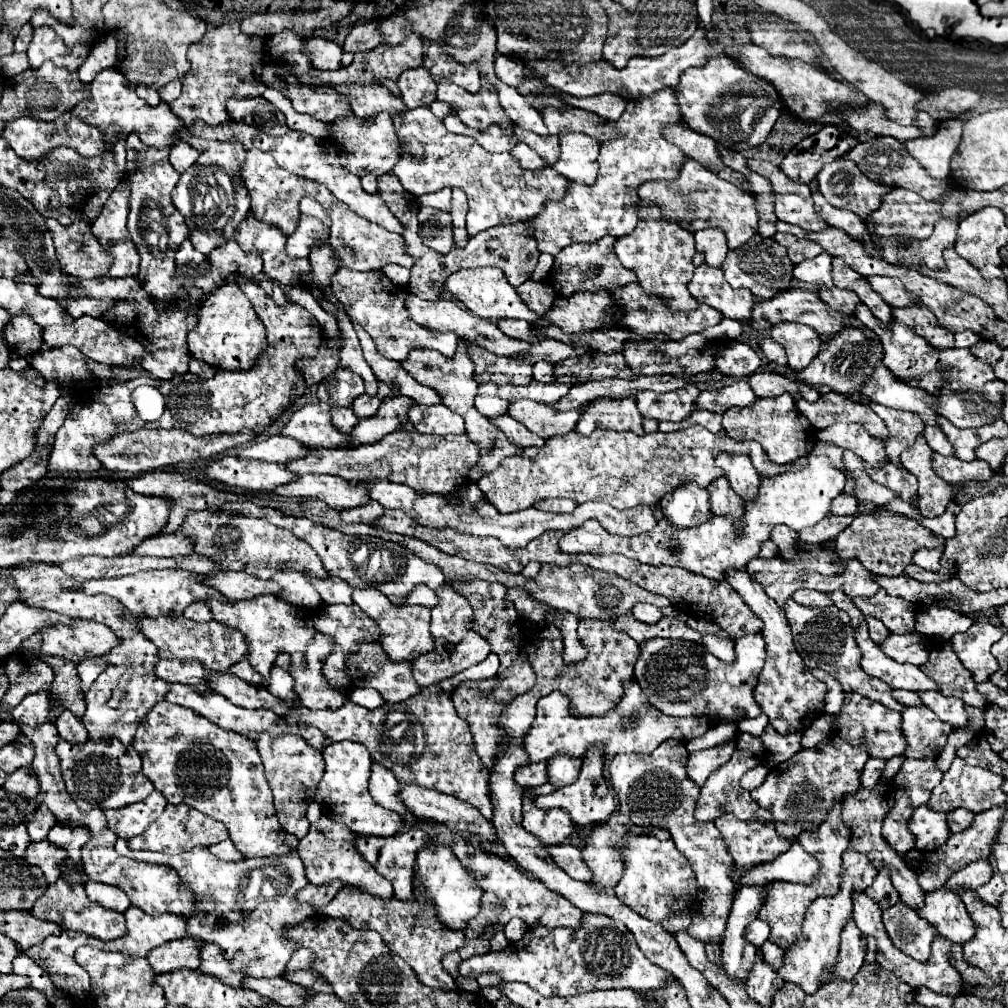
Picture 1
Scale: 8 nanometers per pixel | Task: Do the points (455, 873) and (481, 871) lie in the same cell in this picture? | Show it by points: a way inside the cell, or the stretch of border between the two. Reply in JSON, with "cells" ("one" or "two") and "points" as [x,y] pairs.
{"cells":"two","points":[[451,847],[455,857],[458,858],[466,870],[470,871],[471,877],[475,880],[475,885],[478,885],[478,888],[483,892],[479,911]]}

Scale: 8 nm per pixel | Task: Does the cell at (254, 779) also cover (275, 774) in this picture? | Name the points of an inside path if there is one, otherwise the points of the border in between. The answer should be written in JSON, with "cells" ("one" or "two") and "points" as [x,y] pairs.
{"cells":"two","points":[[248,735],[248,738],[254,739],[254,742],[257,744],[266,780],[270,785],[273,796],[278,822],[286,832],[294,834],[299,839]]}

